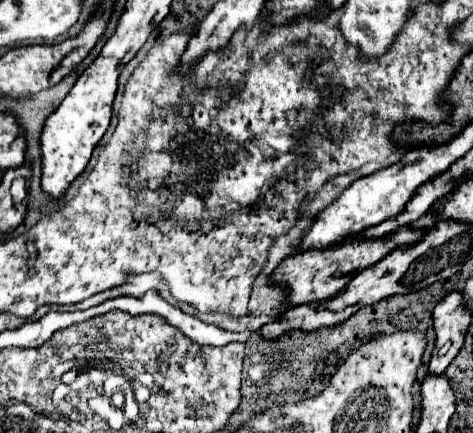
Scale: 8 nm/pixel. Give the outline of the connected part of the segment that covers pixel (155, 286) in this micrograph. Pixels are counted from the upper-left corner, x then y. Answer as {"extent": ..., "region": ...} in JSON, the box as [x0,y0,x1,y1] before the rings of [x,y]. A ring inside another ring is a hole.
{"extent":[59,274,179,310],"region":[[[139,274],[139,276],[127,276],[127,282],[111,288],[111,290],[105,290],[105,292],[99,292],[95,296],[89,296],[87,300],[79,302],[79,304],[73,304],[73,306],[63,306],[59,310],[85,310],[87,306],[97,306],[109,298],[115,298],[115,296],[133,296],[133,298],[141,298],[147,290],[157,290],[167,302],[171,304],[179,304],[167,290],[167,286],[163,284],[161,276],[155,276],[153,274]]]}

